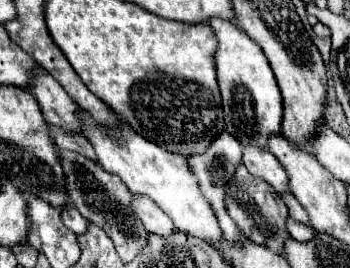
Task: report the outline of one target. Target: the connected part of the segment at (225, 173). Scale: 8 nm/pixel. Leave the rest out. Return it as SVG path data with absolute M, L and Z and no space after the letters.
M221 132L213 140L213 144L207 148L207 152L197 154L197 156L189 156L189 170L193 170L193 176L197 176L201 194L205 196L205 200L209 200L209 204L211 204L215 216L217 216L217 222L221 224L225 240L231 240L231 242L243 238L241 230L231 220L231 216L227 214L227 208L225 208L225 192L229 188L229 182L235 178L237 166L241 164L241 150L243 150L243 146L241 146L241 142L235 136L231 136L229 132Z

